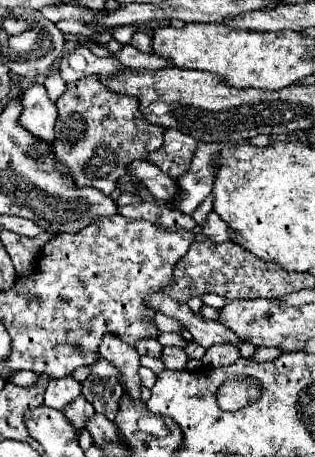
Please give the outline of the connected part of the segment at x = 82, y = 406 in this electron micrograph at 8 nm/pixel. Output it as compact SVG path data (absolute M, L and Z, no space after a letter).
M79 395L75 401L71 401L71 403L65 407L65 415L67 415L69 421L75 425L75 429L81 431L83 425L85 425L85 419L93 415L93 407L89 405L89 401L85 401L83 395Z

